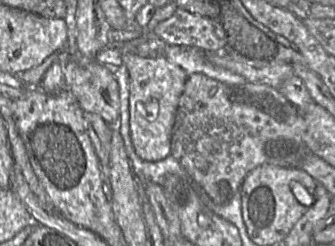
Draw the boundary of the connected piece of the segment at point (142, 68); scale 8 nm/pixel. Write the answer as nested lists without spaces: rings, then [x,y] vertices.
[[[133,51],[123,52],[123,64],[129,75],[129,125],[135,153],[143,161],[162,160],[171,153],[172,130],[188,75],[164,55],[145,58]]]

